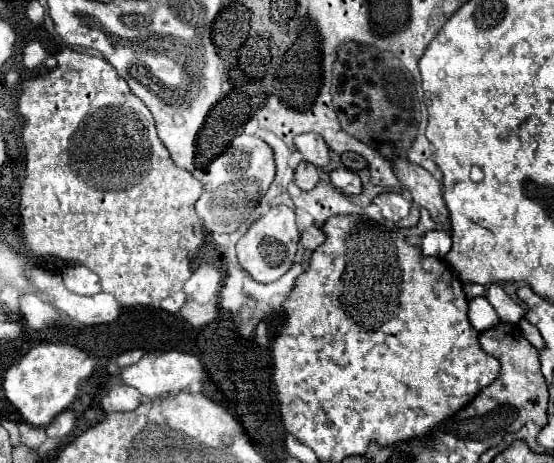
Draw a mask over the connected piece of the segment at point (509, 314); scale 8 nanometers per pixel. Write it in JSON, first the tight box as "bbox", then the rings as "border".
{"bbox":[485,285,525,325],"border":[[[491,285],[491,289],[487,291],[485,297],[487,297],[489,303],[495,307],[495,311],[497,311],[497,315],[499,315],[499,319],[501,319],[503,323],[517,325],[517,323],[525,317],[525,309],[523,309],[519,303],[515,303],[515,301],[503,291],[501,285]]]}

